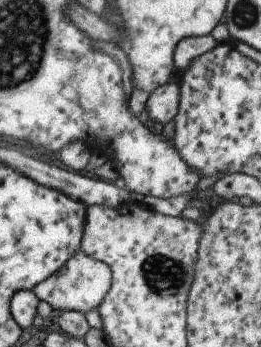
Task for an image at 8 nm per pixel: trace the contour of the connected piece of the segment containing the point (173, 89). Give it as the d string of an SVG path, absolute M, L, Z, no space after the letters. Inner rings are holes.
M181 83L162 86L150 96L145 112L152 123L169 124L179 114L181 96L183 96Z

